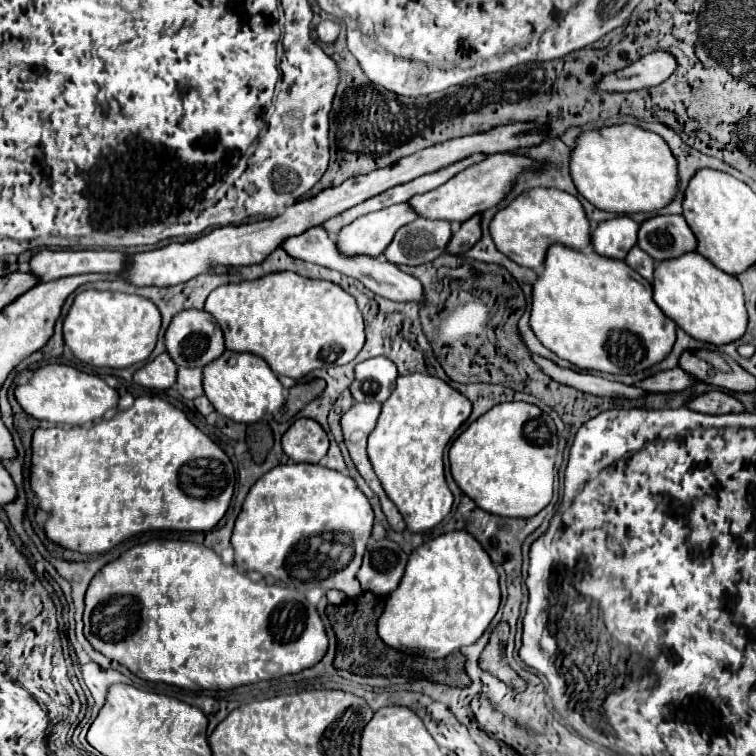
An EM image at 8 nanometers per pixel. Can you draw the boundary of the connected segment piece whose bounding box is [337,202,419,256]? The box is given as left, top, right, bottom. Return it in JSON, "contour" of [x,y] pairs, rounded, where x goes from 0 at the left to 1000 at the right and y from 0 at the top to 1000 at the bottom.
{"contour":[[[541,267],[533,270],[520,270],[509,278],[483,283],[456,299],[446,310],[448,331],[459,339],[467,336],[488,336],[488,339],[501,339],[509,333],[512,323],[517,323],[522,307],[554,288],[554,283],[544,275]]]}

